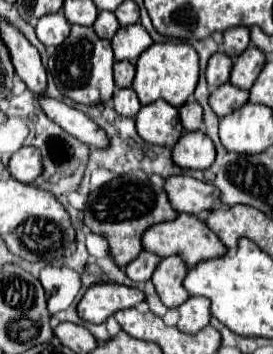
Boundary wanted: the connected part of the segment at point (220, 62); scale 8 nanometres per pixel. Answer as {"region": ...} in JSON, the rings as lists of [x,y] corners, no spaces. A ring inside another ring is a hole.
{"region":[[[217,52],[209,58],[209,64],[207,64],[207,82],[209,82],[209,88],[215,90],[219,88],[221,84],[225,84],[229,80],[229,74],[231,74],[231,58],[225,54],[225,52]]]}

